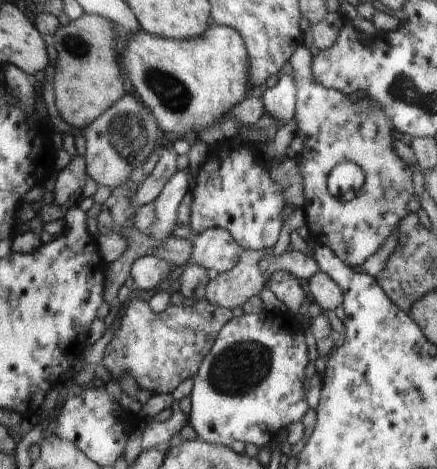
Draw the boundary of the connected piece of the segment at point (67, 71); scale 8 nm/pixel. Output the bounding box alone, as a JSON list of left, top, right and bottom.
[53,14,126,129]

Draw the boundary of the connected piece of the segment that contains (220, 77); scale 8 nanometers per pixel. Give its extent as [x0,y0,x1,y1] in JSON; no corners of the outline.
[123,24,253,138]

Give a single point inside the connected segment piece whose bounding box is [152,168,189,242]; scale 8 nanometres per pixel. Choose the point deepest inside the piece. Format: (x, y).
(166, 204)

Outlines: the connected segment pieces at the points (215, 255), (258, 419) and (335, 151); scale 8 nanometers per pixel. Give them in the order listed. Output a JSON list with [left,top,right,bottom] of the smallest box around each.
[[190,228,242,272],[188,313,308,449],[290,46,416,267]]

